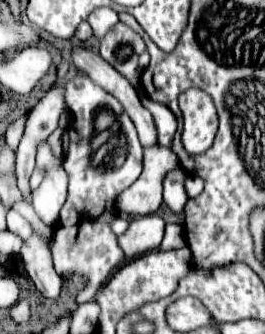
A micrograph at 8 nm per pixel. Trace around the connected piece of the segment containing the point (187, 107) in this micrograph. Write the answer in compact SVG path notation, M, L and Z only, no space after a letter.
M188 89L179 97L183 113L181 143L189 155L201 155L213 145L217 133L217 113L211 97L199 89Z

